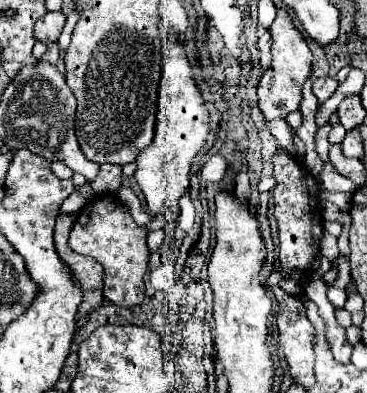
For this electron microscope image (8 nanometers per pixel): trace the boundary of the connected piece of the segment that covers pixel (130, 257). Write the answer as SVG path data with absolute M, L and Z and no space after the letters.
M99 194L81 208L69 236L69 246L77 254L95 256L95 260L105 268L103 294L113 304L127 308L143 300L143 274L147 272L149 262L147 230L135 224L127 208L115 194Z

